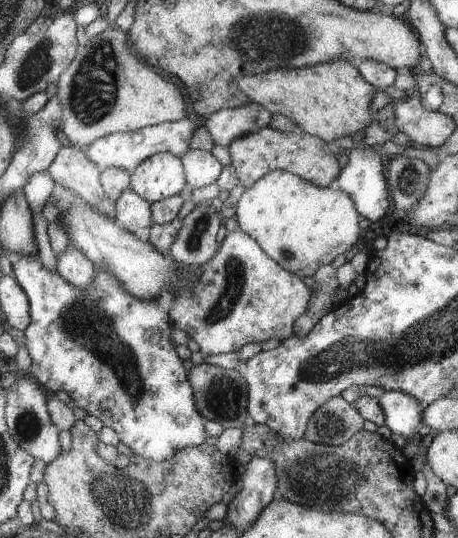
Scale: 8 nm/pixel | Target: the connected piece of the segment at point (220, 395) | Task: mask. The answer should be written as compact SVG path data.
M208 363L190 369L198 410L207 420L214 420L224 428L240 428L250 422L248 414L248 382L238 370L224 369Z

